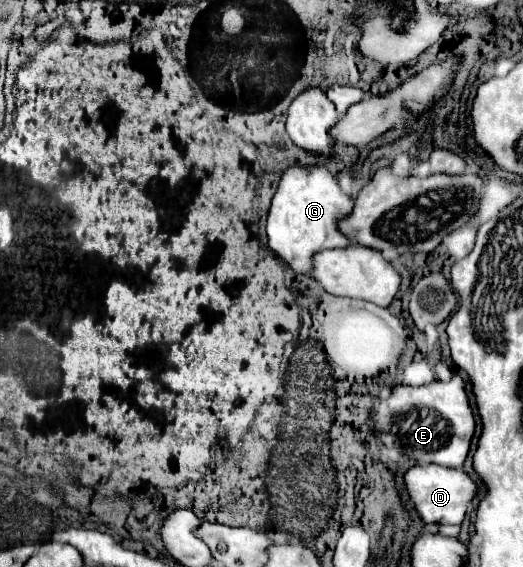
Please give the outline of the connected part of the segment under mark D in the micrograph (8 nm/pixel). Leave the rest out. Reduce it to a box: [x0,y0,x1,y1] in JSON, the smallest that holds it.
[404,465,476,525]

